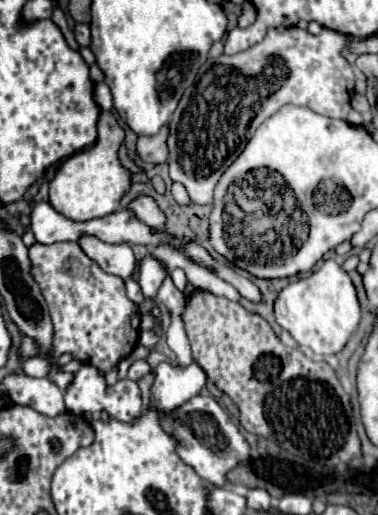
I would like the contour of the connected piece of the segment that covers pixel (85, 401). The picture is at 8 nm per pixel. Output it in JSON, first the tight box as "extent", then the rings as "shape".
{"extent":[65,365,141,423],"shape":[[[83,365],[77,371],[69,389],[65,391],[65,407],[67,407],[67,411],[71,411],[75,415],[87,415],[87,413],[97,415],[101,411],[107,411],[117,421],[133,423],[141,415],[141,393],[139,393],[137,382],[128,378],[118,380],[115,385],[109,387],[105,381],[105,375],[97,367]]]}

